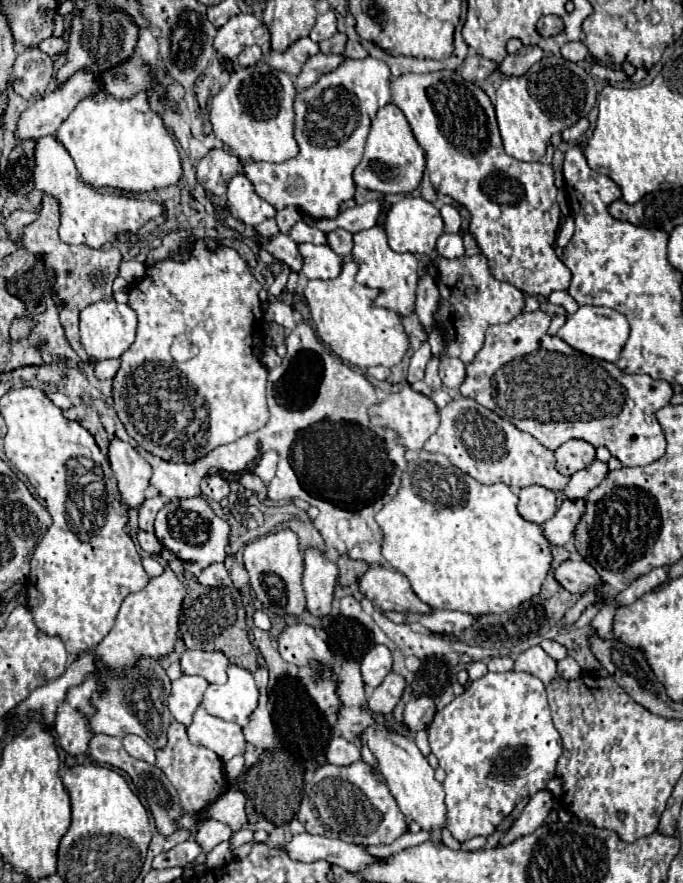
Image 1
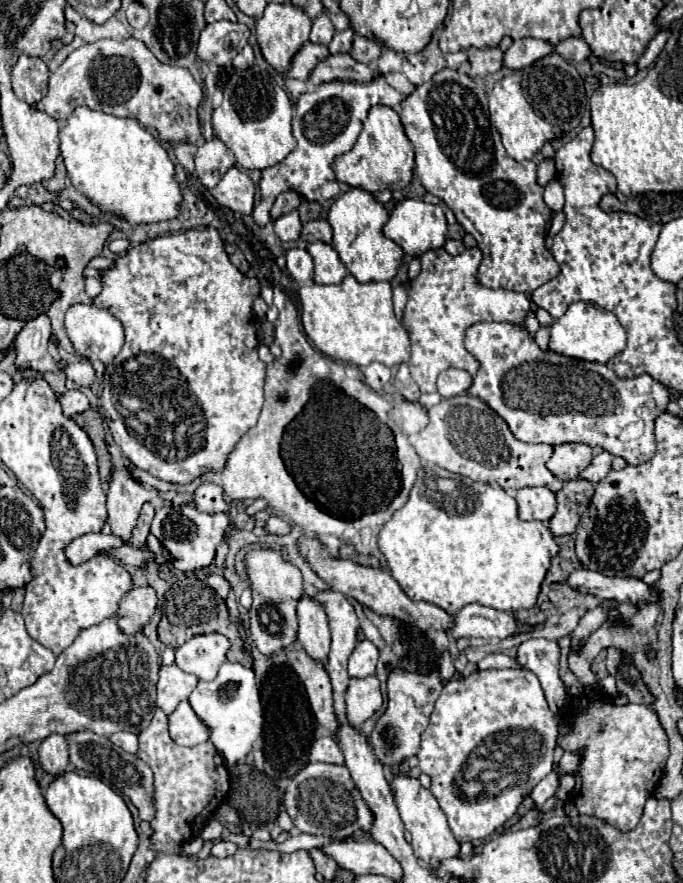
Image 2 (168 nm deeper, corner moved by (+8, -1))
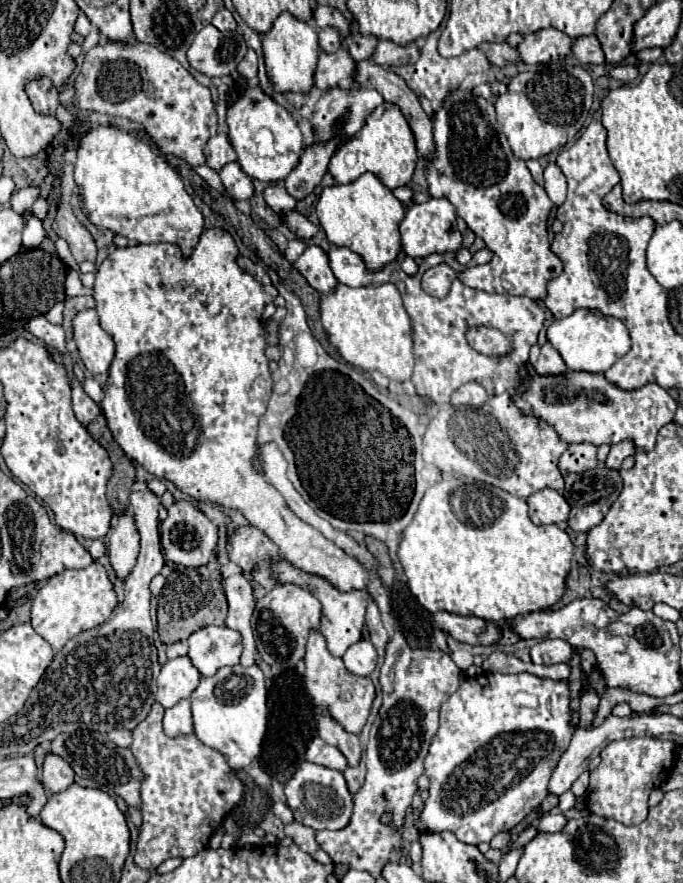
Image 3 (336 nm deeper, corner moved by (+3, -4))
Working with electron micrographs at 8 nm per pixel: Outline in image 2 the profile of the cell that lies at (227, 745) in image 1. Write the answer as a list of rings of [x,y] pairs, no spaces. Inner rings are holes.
[[[180,702],[176,712],[168,716],[170,736],[180,746],[196,746],[210,740],[210,728],[196,716],[190,702]]]

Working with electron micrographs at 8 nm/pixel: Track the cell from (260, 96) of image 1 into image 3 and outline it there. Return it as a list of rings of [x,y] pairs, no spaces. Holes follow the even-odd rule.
[[[249,87],[245,95],[227,111],[229,141],[237,151],[237,163],[251,177],[265,183],[283,181],[303,155],[303,139],[291,115],[267,97],[261,87]]]

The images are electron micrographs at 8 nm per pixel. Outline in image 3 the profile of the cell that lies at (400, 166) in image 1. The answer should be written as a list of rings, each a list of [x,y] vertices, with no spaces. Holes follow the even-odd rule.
[[[383,103],[367,117],[365,125],[353,137],[349,137],[345,143],[337,147],[329,161],[329,173],[335,177],[337,183],[351,183],[353,179],[357,179],[357,175],[371,171],[381,179],[385,187],[395,189],[411,181],[415,163],[417,163],[415,137],[405,115],[397,105]]]

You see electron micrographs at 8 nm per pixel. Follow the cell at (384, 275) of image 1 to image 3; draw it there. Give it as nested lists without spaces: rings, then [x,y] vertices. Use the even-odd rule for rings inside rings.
[[[367,171],[353,183],[323,187],[315,211],[329,243],[343,245],[359,253],[369,269],[381,269],[397,259],[401,249],[399,223],[405,217],[405,209],[395,199],[393,191],[387,189],[373,173]]]

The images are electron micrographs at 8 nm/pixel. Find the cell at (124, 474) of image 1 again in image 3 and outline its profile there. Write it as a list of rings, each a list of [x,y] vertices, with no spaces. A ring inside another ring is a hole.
[[[127,509],[127,513],[117,517],[115,527],[109,533],[109,563],[115,571],[115,575],[125,581],[129,573],[133,571],[139,555],[139,539],[137,529],[133,527],[133,513]]]

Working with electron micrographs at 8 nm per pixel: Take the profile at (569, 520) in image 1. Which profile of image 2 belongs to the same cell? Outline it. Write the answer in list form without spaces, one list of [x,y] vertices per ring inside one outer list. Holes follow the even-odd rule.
[[[580,478],[564,484],[564,488],[556,494],[558,510],[548,522],[548,528],[554,536],[574,534],[580,514],[590,504],[592,492],[594,492],[594,484],[588,484],[586,480],[580,480]]]

